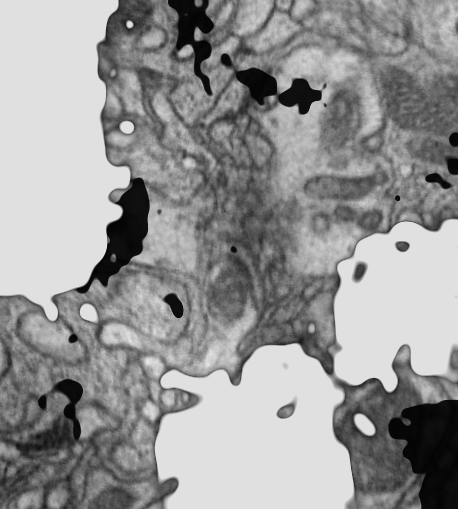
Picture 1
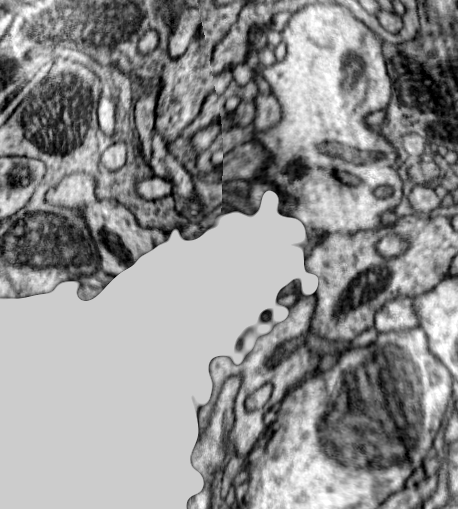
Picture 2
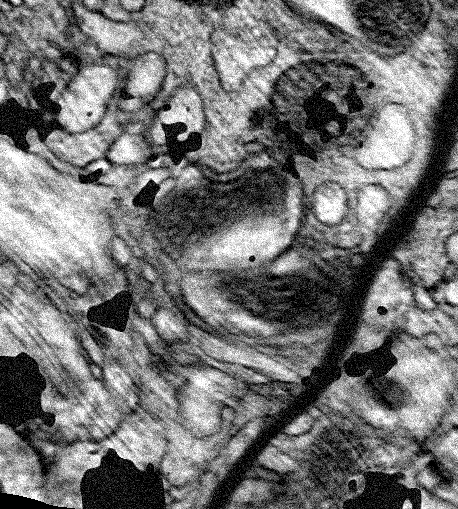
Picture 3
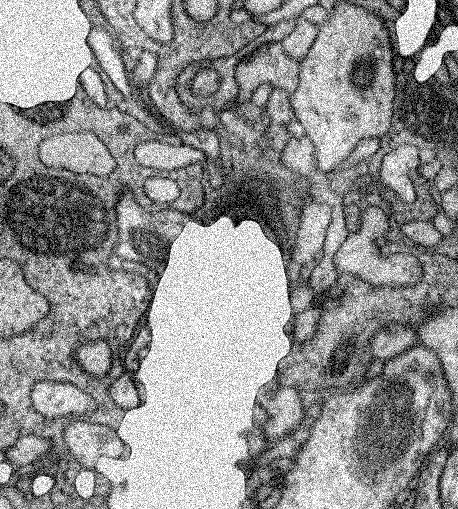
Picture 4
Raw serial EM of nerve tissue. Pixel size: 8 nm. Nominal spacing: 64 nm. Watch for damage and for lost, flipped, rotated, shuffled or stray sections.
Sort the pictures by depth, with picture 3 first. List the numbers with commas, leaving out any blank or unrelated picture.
3, 4, 2, 1

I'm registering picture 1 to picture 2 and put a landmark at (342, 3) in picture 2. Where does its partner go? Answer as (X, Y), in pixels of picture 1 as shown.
(338, 36)

